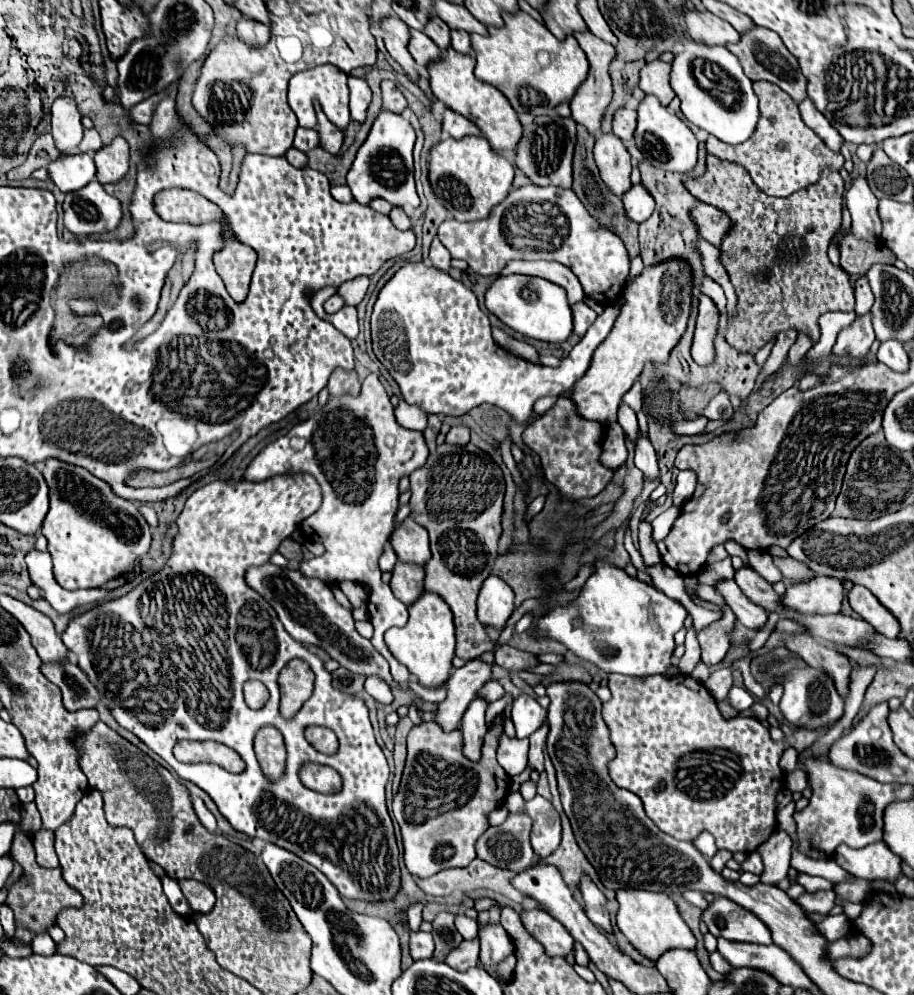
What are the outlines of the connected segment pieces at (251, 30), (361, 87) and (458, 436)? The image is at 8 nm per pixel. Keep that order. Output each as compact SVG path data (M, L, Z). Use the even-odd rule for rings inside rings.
M240 17L236 31L238 31L238 37L252 47L266 45L268 39L270 39L270 27L262 25L262 23L258 23L256 19L250 19L250 17Z
M350 77L348 87L350 87L350 115L352 115L352 121L364 123L368 105L372 101L372 91L370 91L368 83L364 79L358 79L358 77Z
M454 425L448 435L446 435L446 443L454 443L454 445L466 445L470 441L470 429L466 425Z

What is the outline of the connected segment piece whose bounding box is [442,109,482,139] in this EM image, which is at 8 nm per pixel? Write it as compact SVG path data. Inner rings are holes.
M446 109L446 113L444 113L442 129L444 129L450 137L454 137L454 139L462 139L462 137L466 137L466 135L482 135L480 129L478 129L470 119L466 119L466 117L450 111L450 109Z

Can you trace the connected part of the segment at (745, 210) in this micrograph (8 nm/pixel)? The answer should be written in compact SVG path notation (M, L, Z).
M706 155L706 173L702 177L684 179L684 187L698 201L714 205L716 209L720 209L730 217L730 229L720 243L720 263L728 271L738 297L736 315L728 319L728 331L724 335L734 349L742 353L758 351L782 329L804 331L812 337L812 341L818 341L820 315L828 311L854 309L854 291L848 283L848 273L844 273L842 267L834 267L828 261L828 245L842 223L840 211L842 211L844 181L838 171L824 169L818 183L790 195L788 199L778 199L778 197L764 195L754 185L750 173L742 165L732 161L722 161L714 155Z

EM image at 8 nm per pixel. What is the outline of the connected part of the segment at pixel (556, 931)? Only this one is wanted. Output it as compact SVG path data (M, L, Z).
M534 907L530 911L520 911L520 921L524 925L524 929L544 945L546 953L556 957L564 957L572 951L572 935L566 931L566 927L556 921L550 913L546 913L540 907Z

